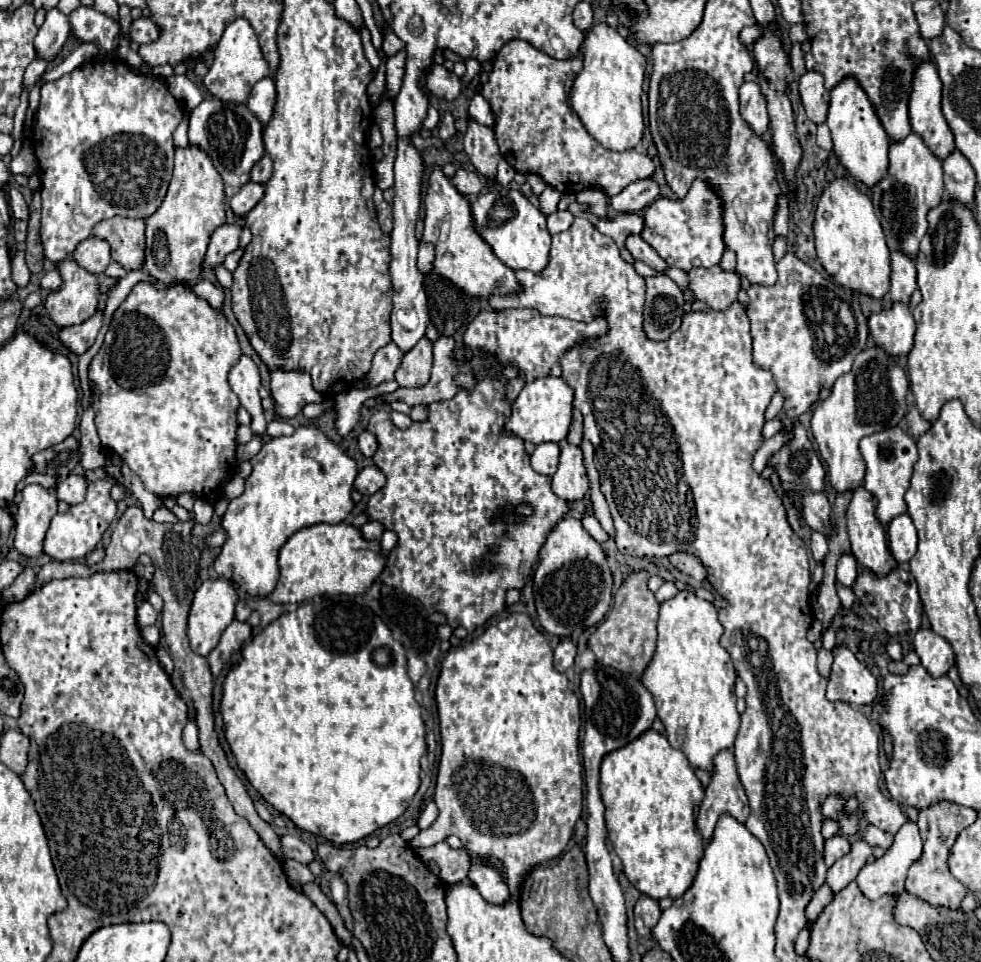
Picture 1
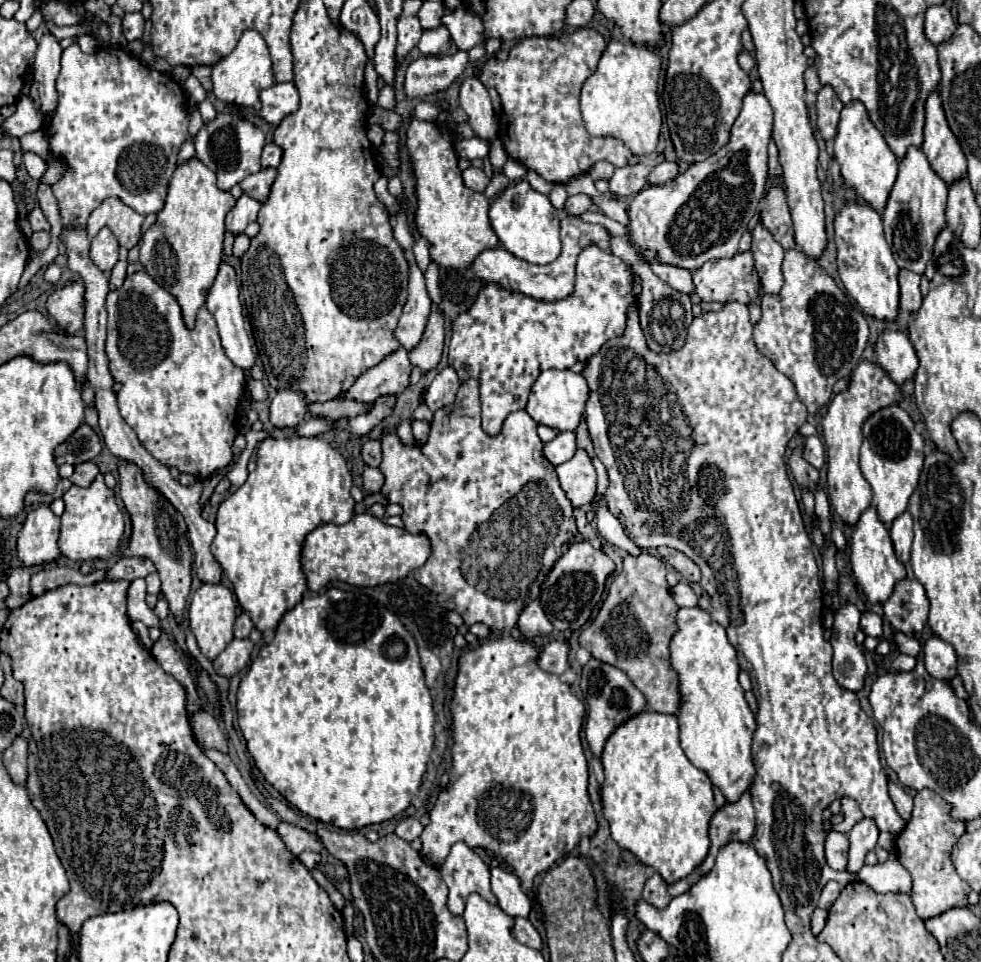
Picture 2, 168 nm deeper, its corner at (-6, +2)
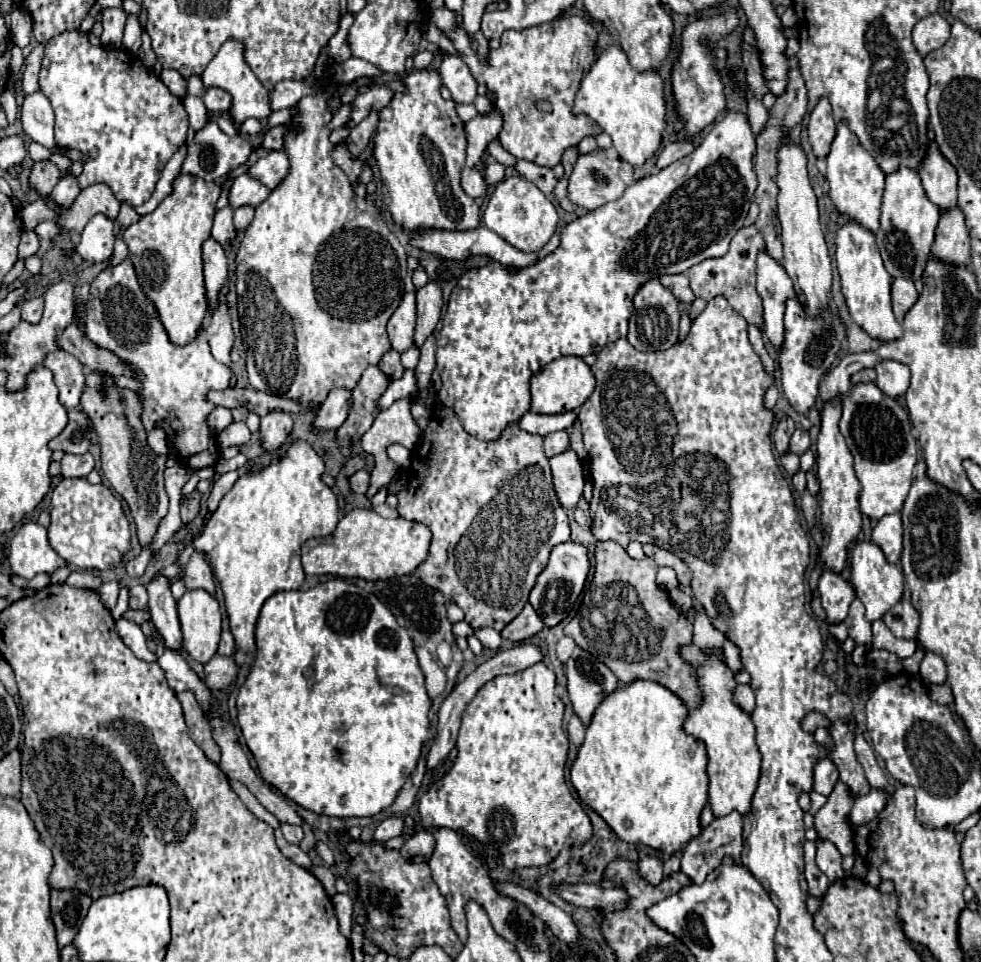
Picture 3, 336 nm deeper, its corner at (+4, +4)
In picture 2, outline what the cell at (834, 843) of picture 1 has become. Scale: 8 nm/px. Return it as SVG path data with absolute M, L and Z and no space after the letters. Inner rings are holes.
M831 830L825 840L825 858L827 864L833 870L845 870L847 866L847 850L849 850L849 838L843 832Z

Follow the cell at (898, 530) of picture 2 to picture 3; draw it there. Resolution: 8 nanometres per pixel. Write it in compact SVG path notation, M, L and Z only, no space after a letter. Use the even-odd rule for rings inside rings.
M899 512L883 516L871 534L871 542L883 550L887 562L891 562L891 564L899 562L901 538L903 538L903 526L901 526L901 514Z

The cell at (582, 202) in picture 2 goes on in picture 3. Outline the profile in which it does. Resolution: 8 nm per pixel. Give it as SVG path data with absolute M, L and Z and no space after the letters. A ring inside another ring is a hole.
M601 148L589 154L579 152L569 176L569 200L585 210L595 210L607 202L613 202L625 190L619 170L621 160L609 158Z

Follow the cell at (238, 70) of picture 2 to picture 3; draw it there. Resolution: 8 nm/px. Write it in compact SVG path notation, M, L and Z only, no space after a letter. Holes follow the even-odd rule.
M227 40L217 56L209 62L201 76L203 84L209 88L221 88L231 94L231 108L229 116L233 122L241 124L247 118L257 118L257 120L267 120L271 116L271 106L269 106L269 92L265 86L257 80L257 76L251 72L251 68L243 60L243 46L235 40Z

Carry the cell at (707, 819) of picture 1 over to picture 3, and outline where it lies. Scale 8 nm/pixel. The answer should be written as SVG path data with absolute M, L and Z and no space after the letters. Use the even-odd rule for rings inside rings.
M731 812L723 818L715 818L707 828L701 830L699 838L691 838L691 842L687 842L687 846L681 852L681 872L687 874L689 878L693 878L695 884L703 884L707 874L711 874L725 856L733 858L735 864L741 862L741 848L743 848L743 816L739 812Z

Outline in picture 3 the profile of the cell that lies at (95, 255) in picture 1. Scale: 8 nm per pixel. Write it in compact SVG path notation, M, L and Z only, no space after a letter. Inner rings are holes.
M95 214L85 230L81 232L77 252L83 260L89 262L107 262L113 254L115 244L115 232L113 232L113 220L105 214Z

